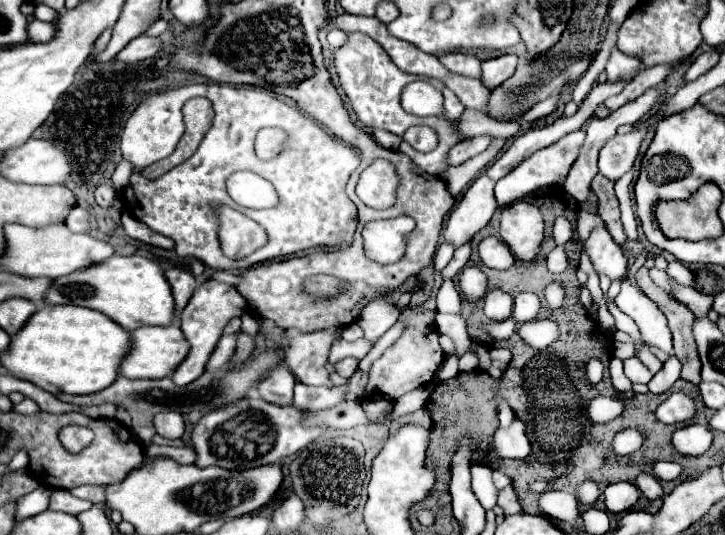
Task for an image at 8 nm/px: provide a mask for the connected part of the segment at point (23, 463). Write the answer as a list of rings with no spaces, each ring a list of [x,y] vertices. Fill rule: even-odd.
[[[19,448],[19,450],[17,450],[17,454],[13,456],[13,460],[11,460],[9,468],[11,468],[11,470],[21,470],[21,468],[27,468],[27,464],[29,464],[27,450],[25,450],[25,448]]]

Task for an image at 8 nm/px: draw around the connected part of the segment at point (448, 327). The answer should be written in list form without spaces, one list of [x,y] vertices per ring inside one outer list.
[[[437,314],[435,318],[435,326],[441,334],[447,334],[453,344],[455,344],[455,350],[453,350],[453,356],[461,358],[469,344],[471,344],[471,338],[467,334],[467,326],[465,326],[465,320],[461,316],[447,316],[447,314]]]

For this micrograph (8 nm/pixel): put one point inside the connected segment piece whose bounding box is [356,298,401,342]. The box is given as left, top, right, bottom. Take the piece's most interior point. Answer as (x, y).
(379, 316)

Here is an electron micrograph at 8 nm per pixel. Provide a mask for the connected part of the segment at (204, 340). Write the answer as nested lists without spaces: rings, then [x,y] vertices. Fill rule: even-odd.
[[[207,280],[195,290],[189,304],[181,312],[181,330],[191,344],[191,352],[189,352],[187,360],[183,360],[183,364],[171,376],[177,386],[191,384],[193,380],[197,380],[205,372],[209,356],[213,354],[219,338],[223,336],[223,328],[227,326],[227,322],[233,316],[241,316],[245,310],[247,310],[247,302],[243,300],[243,296],[231,284],[223,284],[223,282],[217,282],[217,280]]]

